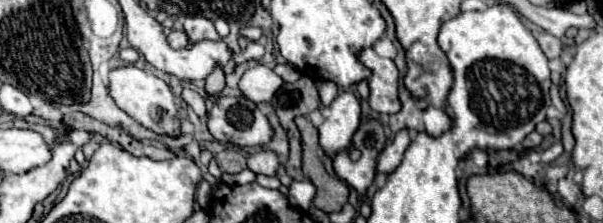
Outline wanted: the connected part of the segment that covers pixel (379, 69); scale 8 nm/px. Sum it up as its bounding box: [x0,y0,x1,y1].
[360,48,402,114]

